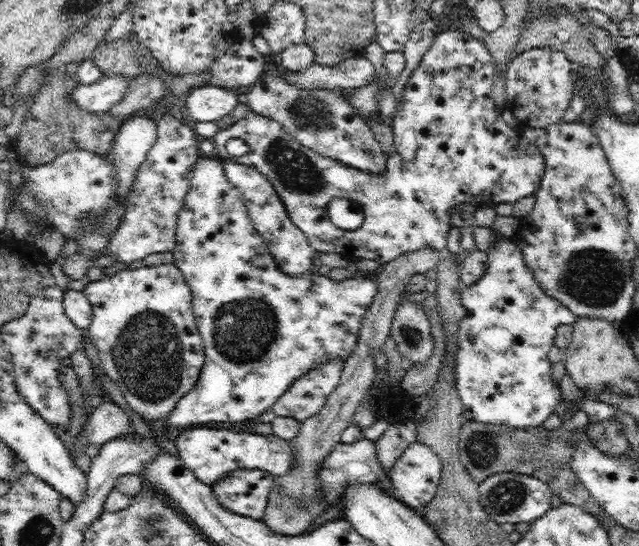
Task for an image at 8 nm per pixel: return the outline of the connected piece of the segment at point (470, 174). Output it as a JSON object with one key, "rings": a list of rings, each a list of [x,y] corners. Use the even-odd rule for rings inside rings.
{"rings":[[[455,27],[454,29],[447,29],[445,31],[440,30],[440,32],[435,36],[434,42],[431,47],[427,50],[427,53],[421,58],[421,63],[417,66],[417,69],[411,73],[409,81],[405,83],[405,89],[403,89],[403,95],[401,99],[397,102],[396,112],[391,118],[390,122],[392,124],[392,130],[394,131],[394,141],[395,145],[401,145],[401,139],[405,137],[411,137],[415,139],[415,157],[411,161],[405,161],[403,157],[397,152],[395,147],[395,153],[391,153],[388,156],[385,173],[383,175],[371,175],[366,171],[361,171],[355,167],[346,166],[344,163],[338,162],[336,159],[325,157],[320,153],[317,153],[314,149],[310,147],[305,147],[301,142],[297,141],[290,133],[289,129],[284,128],[278,121],[274,119],[259,115],[253,111],[248,112],[245,118],[233,123],[226,129],[221,129],[216,135],[211,139],[215,147],[215,156],[219,159],[226,161],[234,161],[237,163],[245,164],[246,166],[251,166],[257,168],[268,180],[271,182],[273,188],[277,192],[277,195],[283,200],[285,204],[285,209],[289,218],[293,220],[293,224],[298,227],[298,229],[307,237],[310,242],[310,247],[316,252],[326,252],[326,253],[336,253],[345,257],[348,260],[353,259],[369,259],[375,260],[380,265],[393,261],[401,255],[408,254],[409,252],[417,252],[423,247],[429,247],[430,249],[435,249],[437,252],[443,250],[446,246],[446,240],[448,237],[448,231],[452,229],[455,223],[451,220],[451,214],[449,210],[456,203],[471,203],[473,207],[477,207],[479,204],[483,203],[487,206],[494,206],[498,203],[515,203],[531,193],[537,193],[539,185],[541,183],[541,178],[543,177],[545,160],[543,160],[543,154],[541,150],[531,143],[527,137],[521,132],[521,128],[513,128],[507,125],[507,122],[502,118],[502,113],[499,112],[498,107],[493,103],[493,100],[489,97],[490,89],[493,85],[494,75],[496,69],[494,64],[494,59],[489,53],[489,50],[485,47],[484,42],[471,37],[465,30],[461,27]],[[232,137],[239,137],[243,139],[249,147],[249,151],[242,156],[231,156],[225,149],[225,144]],[[335,198],[347,198],[352,202],[357,203],[361,206],[362,212],[364,214],[363,224],[355,230],[343,230],[335,226],[331,222],[328,213],[329,201]]]}

